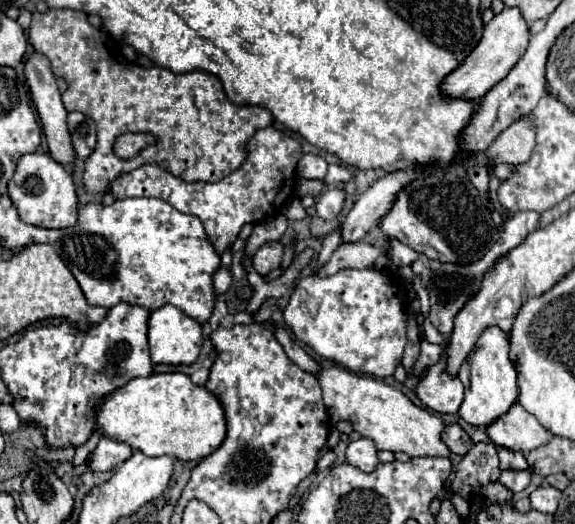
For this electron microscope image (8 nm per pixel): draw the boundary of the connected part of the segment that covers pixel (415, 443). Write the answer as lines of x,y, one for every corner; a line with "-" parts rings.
335,364
319,368
315,378
323,390
323,402
327,406
331,424
337,424
341,420
351,422
355,432
375,442
377,450
405,452
411,458
451,454
449,448
441,442
441,432
445,428
443,420
427,410
417,408
401,390
387,386
383,380
361,376

